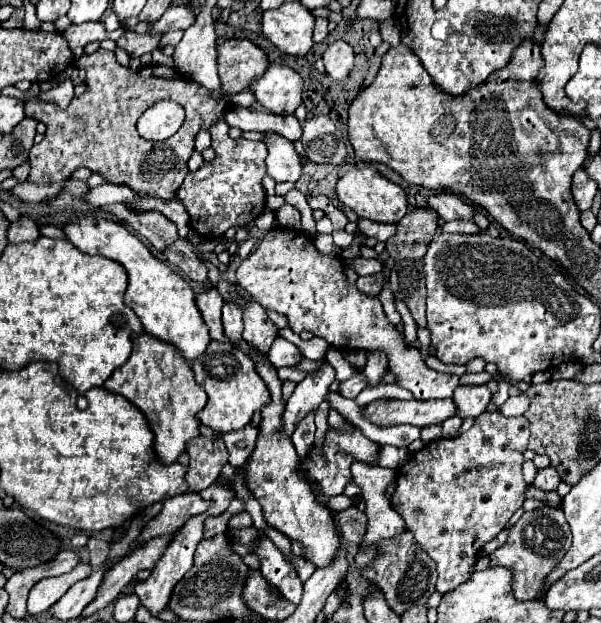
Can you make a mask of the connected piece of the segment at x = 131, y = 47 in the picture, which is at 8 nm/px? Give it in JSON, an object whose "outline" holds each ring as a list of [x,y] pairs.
{"outline":[[[127,31],[123,33],[119,39],[117,39],[117,47],[125,49],[131,57],[141,57],[143,53],[149,53],[153,51],[161,41],[161,35],[139,35],[139,33],[133,33],[133,31]]]}

